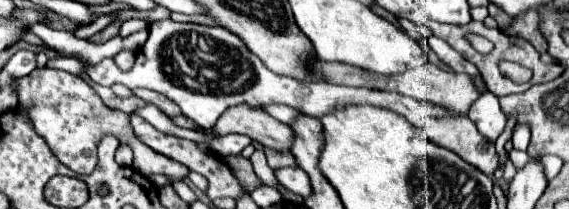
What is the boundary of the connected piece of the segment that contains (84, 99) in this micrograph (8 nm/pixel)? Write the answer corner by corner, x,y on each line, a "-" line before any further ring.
42,68
42,70
34,70
26,78
20,78
18,106
28,110
28,116
32,118
36,132
48,142
50,152
76,174
90,174
94,170
96,146
106,132
116,134
120,144
128,144
134,150
134,170
142,172
142,176
164,174
170,182
178,182
178,180
184,180
190,172
186,166
158,152
152,152
152,148
138,142
136,136
132,136
134,132
130,132
130,116
124,112
110,110
90,88
88,82
84,82
80,76
74,76
70,72

